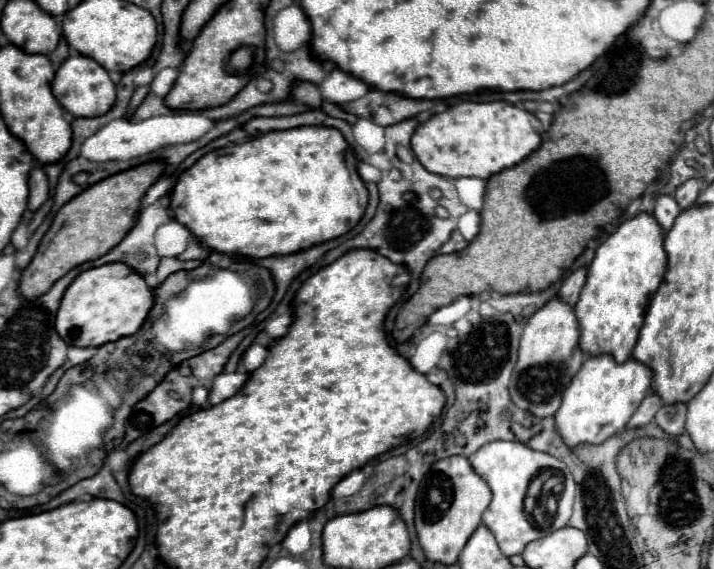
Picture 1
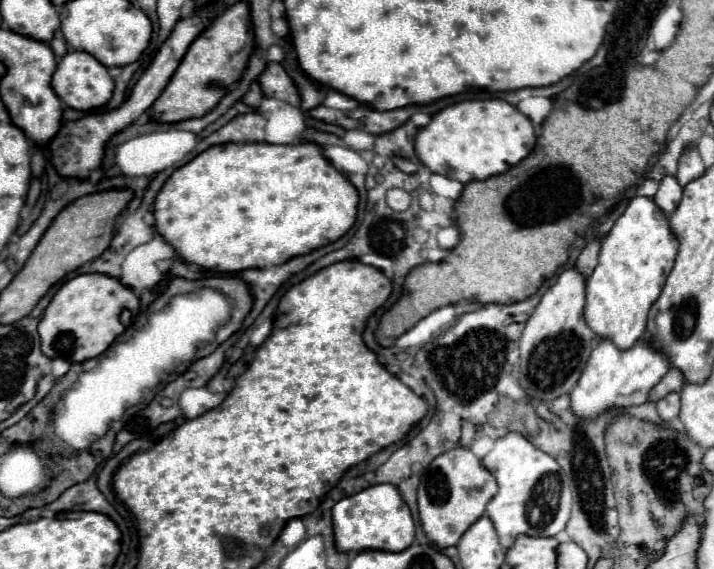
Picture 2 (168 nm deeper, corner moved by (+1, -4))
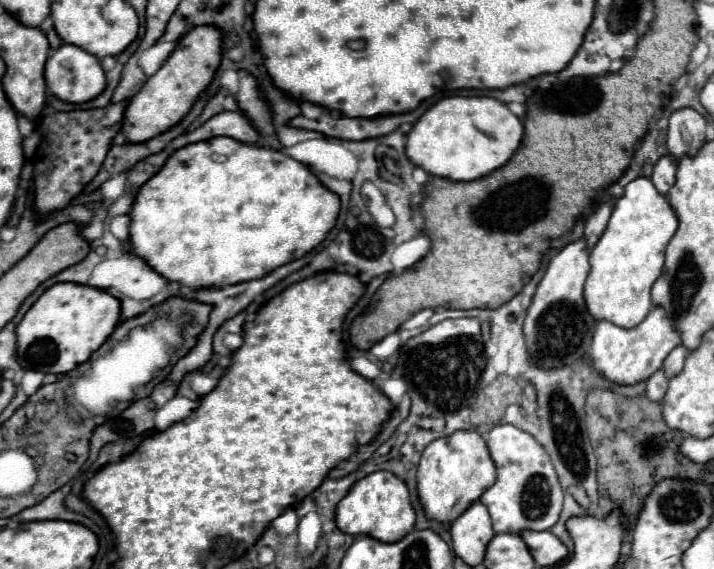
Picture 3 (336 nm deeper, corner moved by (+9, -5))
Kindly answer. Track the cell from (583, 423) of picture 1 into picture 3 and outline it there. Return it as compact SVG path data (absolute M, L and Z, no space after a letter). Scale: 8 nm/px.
M654 306L638 326L628 330L612 322L600 320L590 346L590 358L594 368L608 380L618 384L636 384L640 380L646 380L652 372L656 372L656 368L662 366L670 350L674 350L678 344L682 344L682 338L680 332L674 328L672 318L662 306Z

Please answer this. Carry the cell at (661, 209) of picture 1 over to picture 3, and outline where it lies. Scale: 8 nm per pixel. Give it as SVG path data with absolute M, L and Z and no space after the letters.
M672 154L660 156L660 160L654 164L654 172L652 172L652 182L658 188L658 192L668 194L668 190L674 184L676 168L678 168L678 160Z

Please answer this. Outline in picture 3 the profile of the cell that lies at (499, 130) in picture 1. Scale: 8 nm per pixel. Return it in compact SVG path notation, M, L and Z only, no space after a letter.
M450 96L428 108L406 136L406 156L432 176L468 182L504 166L520 146L522 122L496 98Z

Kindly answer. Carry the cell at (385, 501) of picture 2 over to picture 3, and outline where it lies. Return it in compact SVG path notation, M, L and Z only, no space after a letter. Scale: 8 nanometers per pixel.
M372 472L358 480L348 496L340 500L336 510L336 524L342 532L352 536L376 536L376 540L400 540L400 536L406 536L416 522L416 512L410 502L410 492L404 480L400 480L392 472Z

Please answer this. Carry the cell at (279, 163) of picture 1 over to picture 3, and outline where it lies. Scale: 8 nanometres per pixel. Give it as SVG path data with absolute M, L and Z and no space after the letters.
M216 138L216 140L204 140L204 142L196 142L196 144L188 144L178 148L176 152L170 154L170 158L164 162L164 166L148 180L140 186L132 208L130 208L130 252L142 260L146 260L146 264L158 272L160 276L164 276L168 282L178 282L182 286L188 288L220 288L226 284L238 284L238 282L246 282L246 280L256 280L262 278L266 274L270 274L272 270L302 258L306 252L310 252L312 248L316 248L326 234L330 232L330 228L336 222L340 210L340 198L326 190L316 176L298 160L292 160L290 156L286 156L280 150L274 148L264 148L264 146L248 146L248 144L240 144L238 140L228 140L228 138Z

